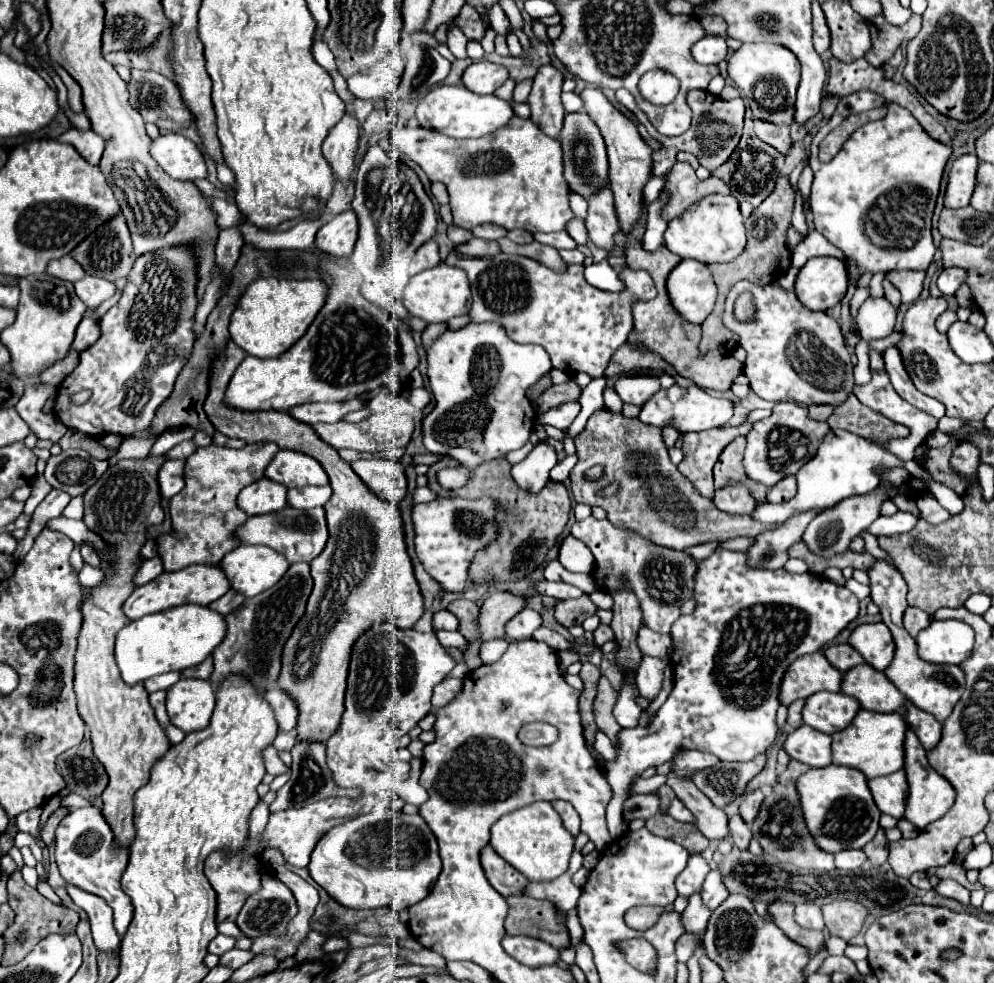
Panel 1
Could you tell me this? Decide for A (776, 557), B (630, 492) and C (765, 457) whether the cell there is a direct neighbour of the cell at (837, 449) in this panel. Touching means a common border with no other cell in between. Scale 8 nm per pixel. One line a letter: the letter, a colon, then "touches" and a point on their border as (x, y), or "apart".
A: touches (801, 512)
B: touches (760, 521)
C: touches (815, 453)

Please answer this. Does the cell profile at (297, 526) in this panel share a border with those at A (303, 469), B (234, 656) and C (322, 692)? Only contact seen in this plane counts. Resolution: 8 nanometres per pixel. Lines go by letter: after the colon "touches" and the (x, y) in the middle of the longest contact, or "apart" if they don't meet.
A: apart
B: touches (300, 561)
C: touches (327, 536)

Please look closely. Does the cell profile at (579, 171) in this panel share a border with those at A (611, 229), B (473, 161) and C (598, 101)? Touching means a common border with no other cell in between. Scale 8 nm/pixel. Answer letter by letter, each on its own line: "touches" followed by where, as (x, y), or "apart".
A: touches (597, 192)
B: touches (563, 166)
C: touches (603, 141)

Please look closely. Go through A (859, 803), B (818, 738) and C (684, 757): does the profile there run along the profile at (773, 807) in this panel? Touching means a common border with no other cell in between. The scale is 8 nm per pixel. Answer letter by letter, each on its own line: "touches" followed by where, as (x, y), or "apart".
A: touches (804, 817)
B: touches (801, 761)
C: apart

